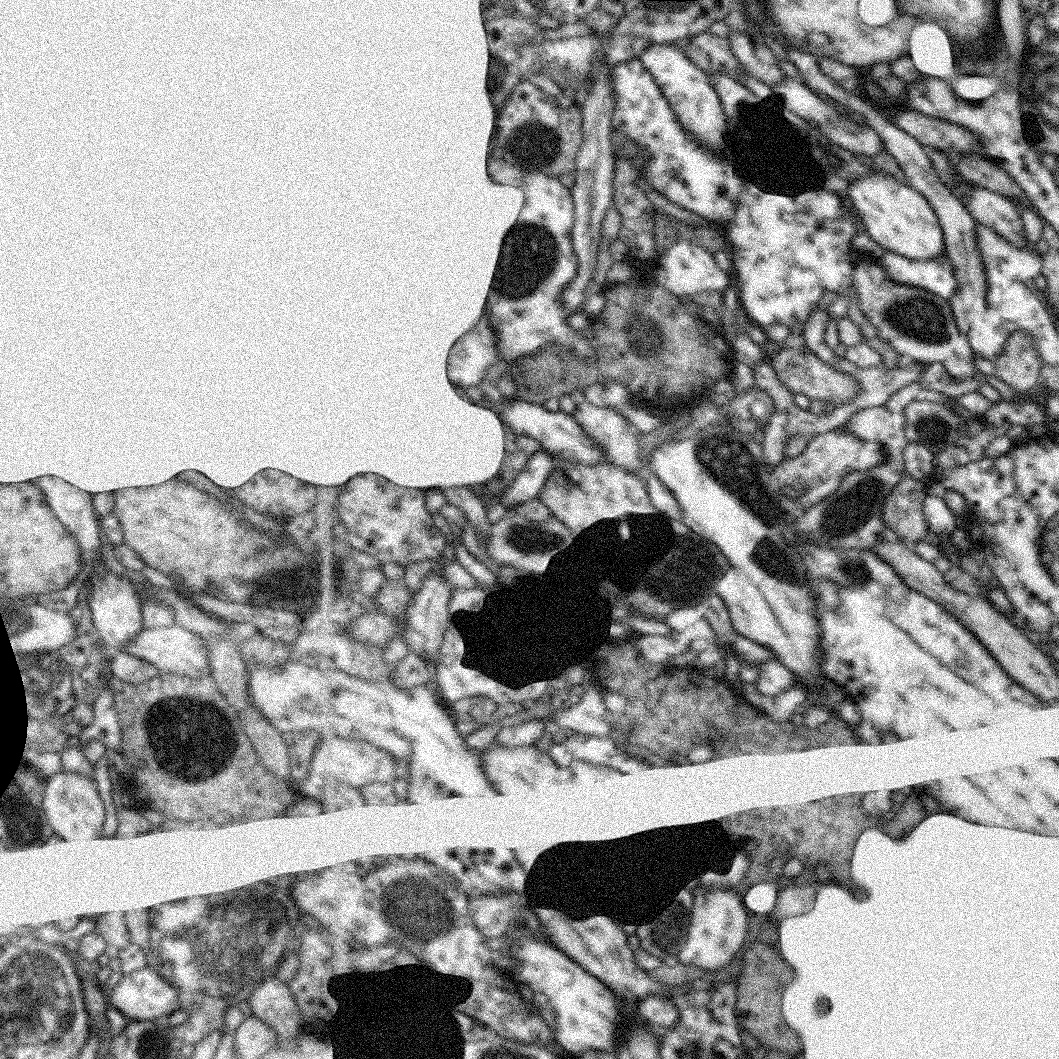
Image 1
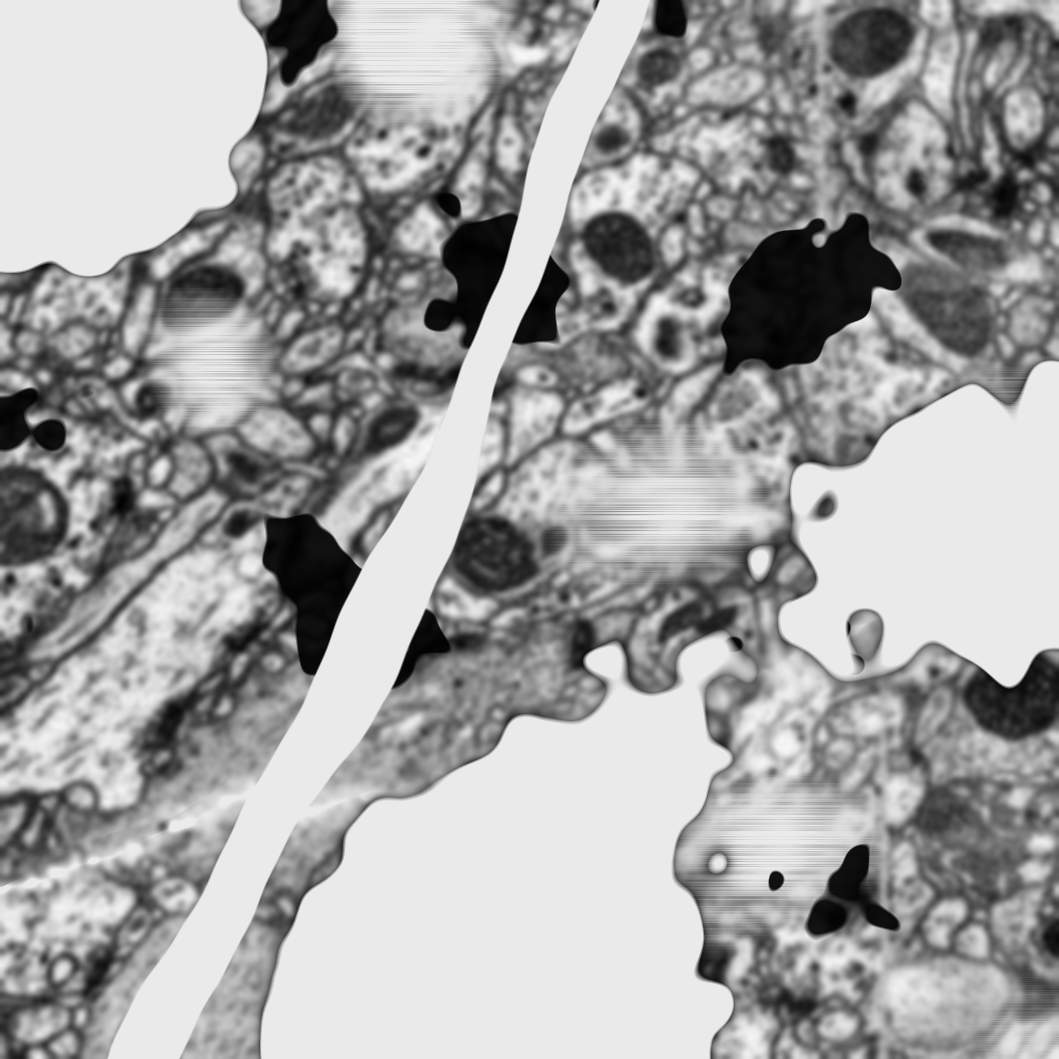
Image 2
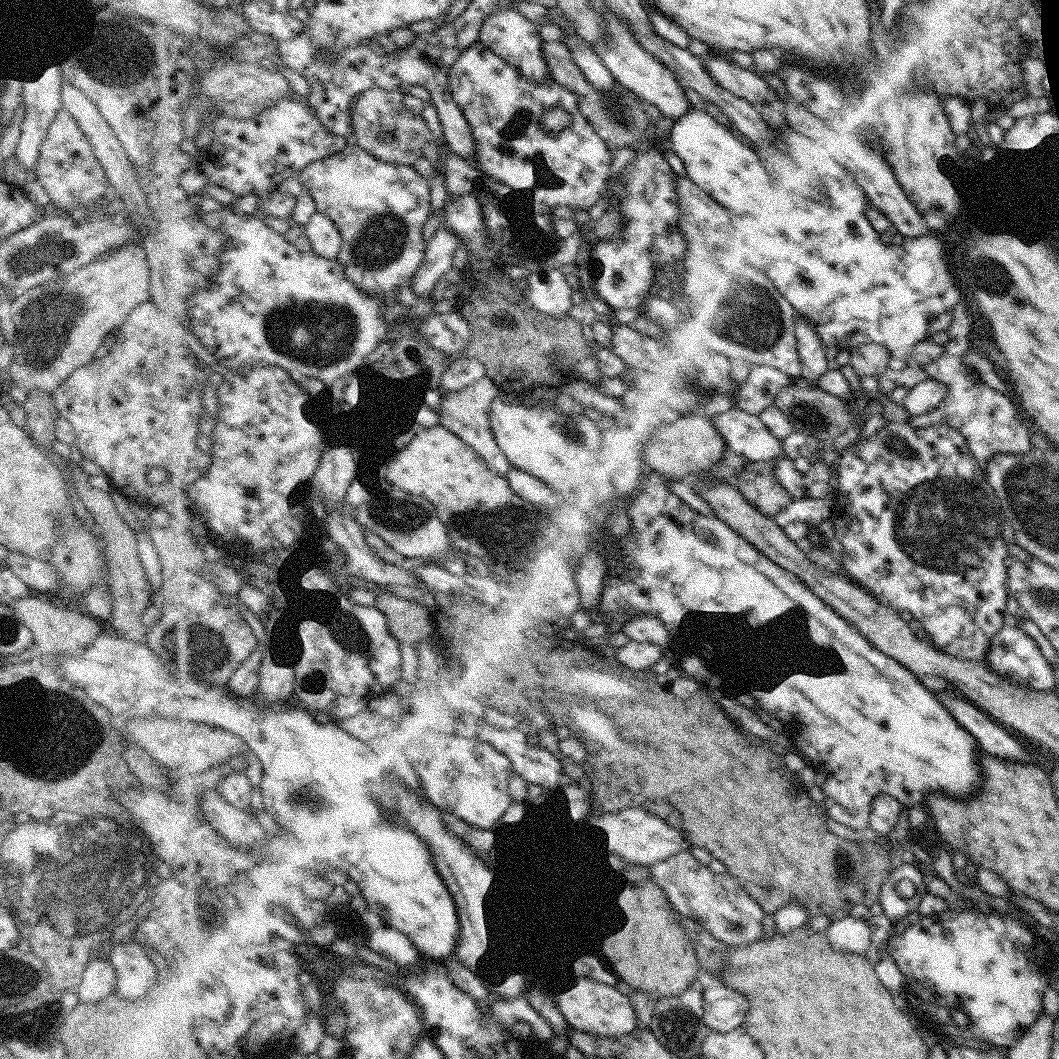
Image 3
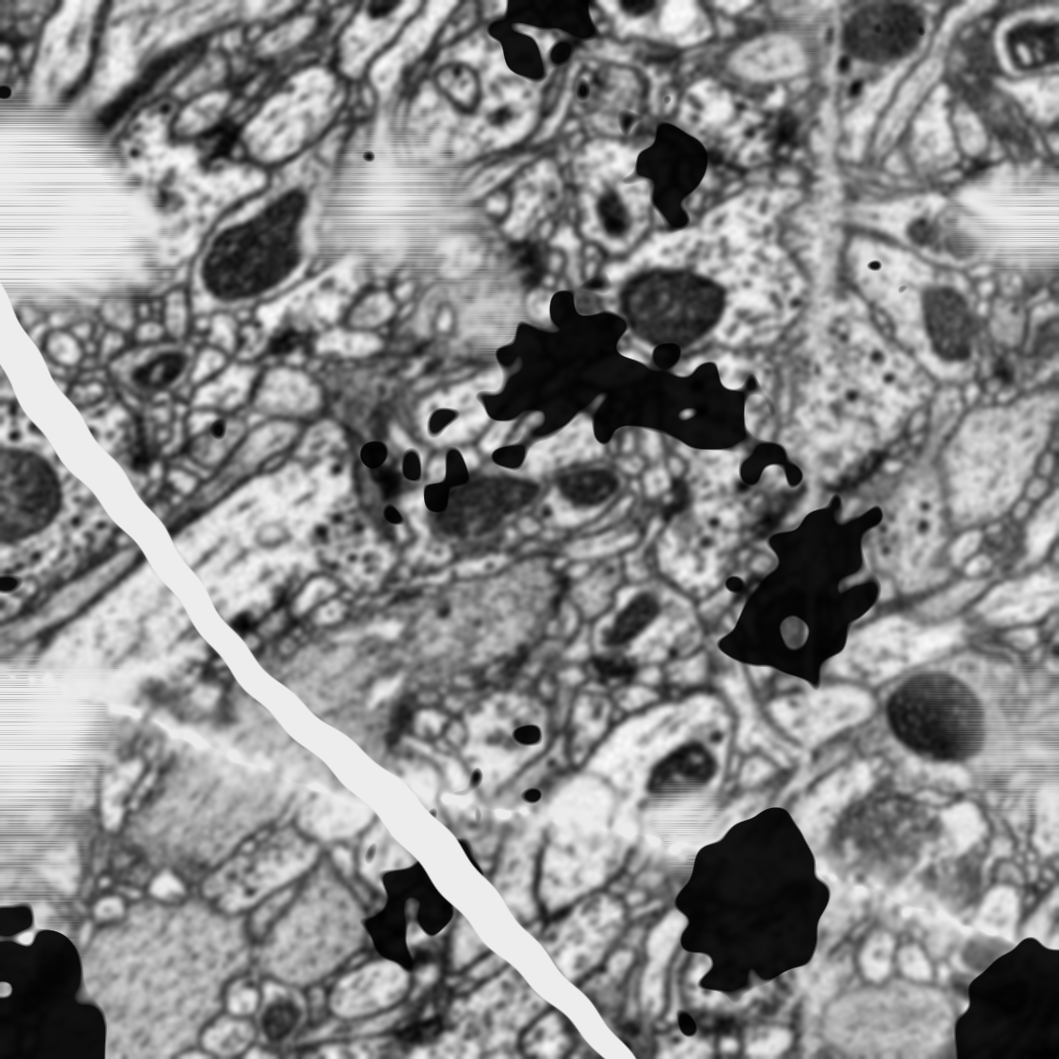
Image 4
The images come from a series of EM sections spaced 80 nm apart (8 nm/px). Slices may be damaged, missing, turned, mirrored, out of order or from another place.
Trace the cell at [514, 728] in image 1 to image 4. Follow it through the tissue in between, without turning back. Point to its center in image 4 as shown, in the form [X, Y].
[632, 697]

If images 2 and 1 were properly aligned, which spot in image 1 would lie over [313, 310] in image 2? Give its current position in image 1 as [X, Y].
[798, 334]

